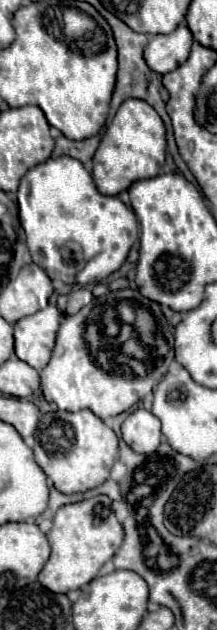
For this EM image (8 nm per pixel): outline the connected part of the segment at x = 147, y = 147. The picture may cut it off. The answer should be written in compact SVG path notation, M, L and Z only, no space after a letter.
M141 99L121 103L93 157L93 179L103 195L119 195L131 183L155 177L165 163L165 127L157 111Z

